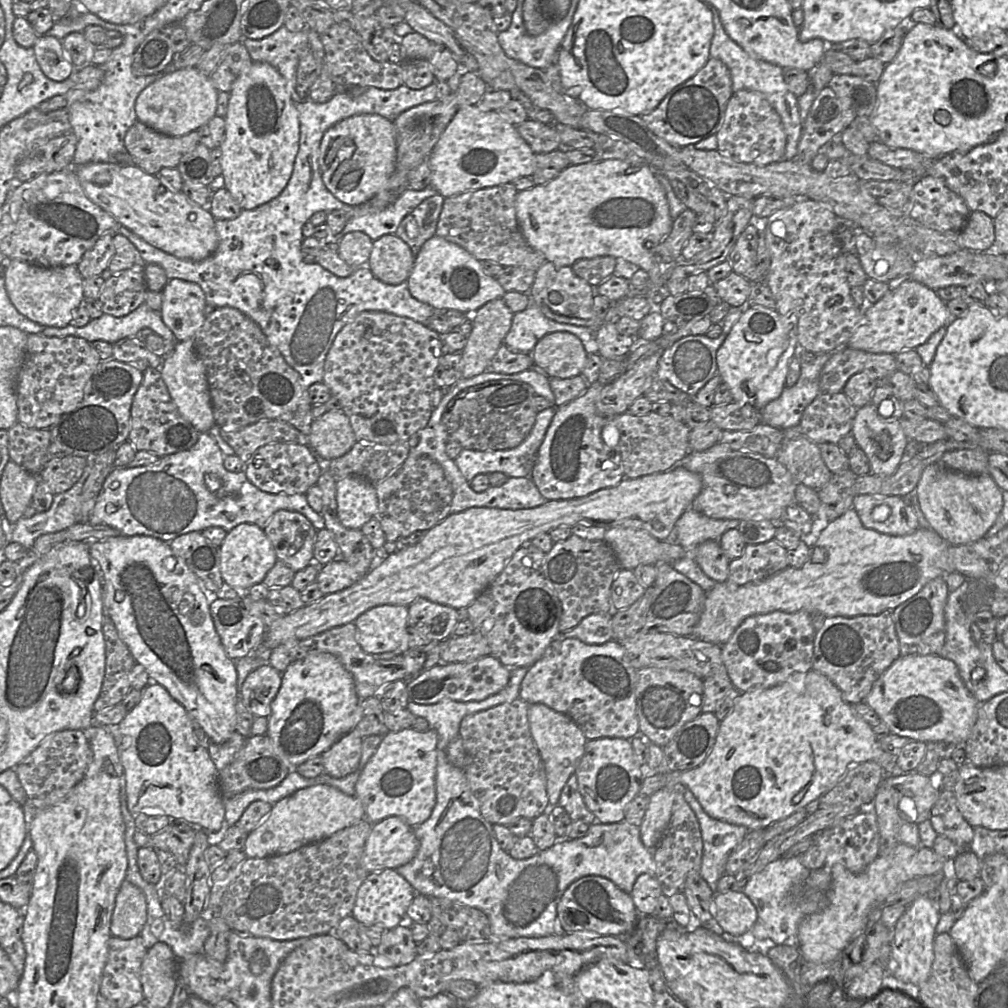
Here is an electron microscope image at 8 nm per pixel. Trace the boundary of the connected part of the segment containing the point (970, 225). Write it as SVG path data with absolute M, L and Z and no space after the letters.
M981 211L971 212L958 233L958 243L962 249L991 252L995 243L993 219Z

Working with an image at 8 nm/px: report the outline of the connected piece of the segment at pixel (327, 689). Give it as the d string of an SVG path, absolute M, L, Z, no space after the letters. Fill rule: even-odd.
M327 652L310 653L302 659L292 662L281 674L281 678L281 686L271 703L271 713L268 717L267 735L272 740L274 749L276 750L277 754L291 768L291 770L294 770L298 765L300 765L307 759L321 755L342 736L349 733L357 726L358 722L361 719L361 699L356 693L355 683L352 675L344 668L341 662L334 655Z

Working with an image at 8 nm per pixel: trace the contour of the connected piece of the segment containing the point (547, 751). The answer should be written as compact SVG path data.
M532 704L528 707L530 733L542 759L546 774L546 792L548 805L556 806L561 790L574 774L582 758L587 739L580 728L567 716L556 712L544 704Z

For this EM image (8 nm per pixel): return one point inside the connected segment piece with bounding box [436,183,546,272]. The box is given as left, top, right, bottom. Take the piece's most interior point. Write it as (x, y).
(483, 222)

